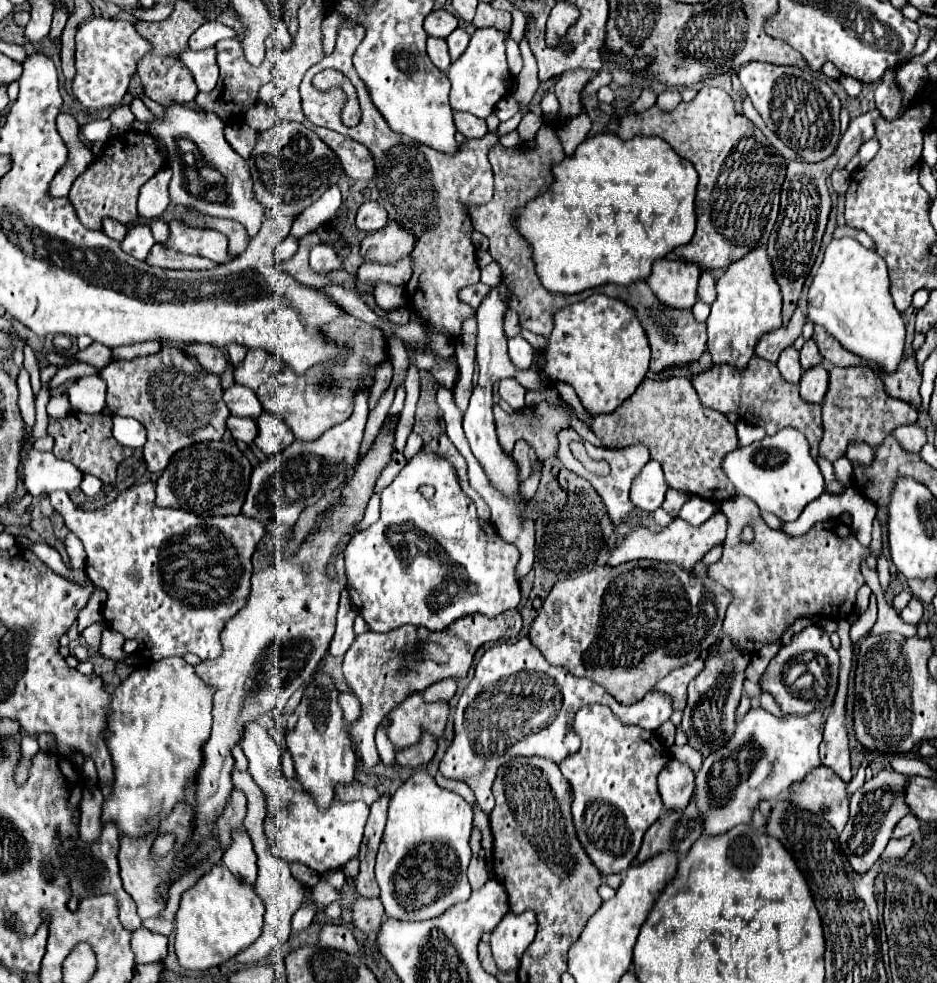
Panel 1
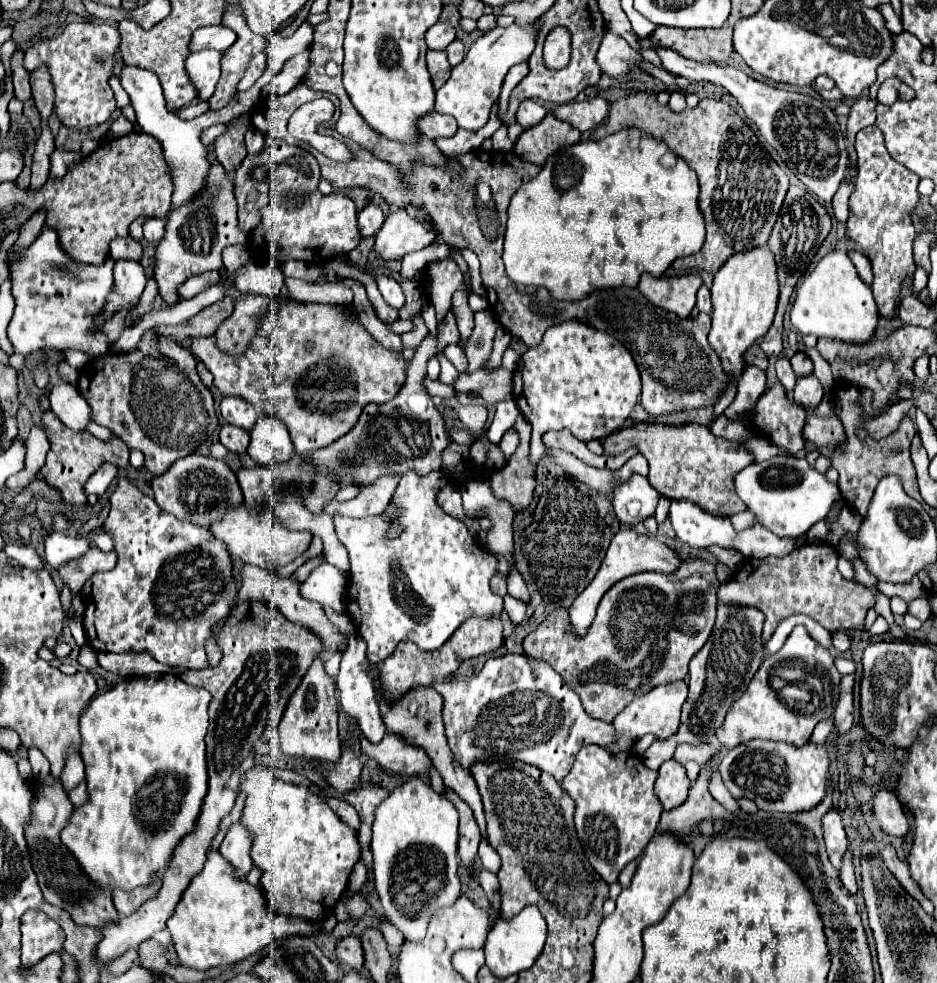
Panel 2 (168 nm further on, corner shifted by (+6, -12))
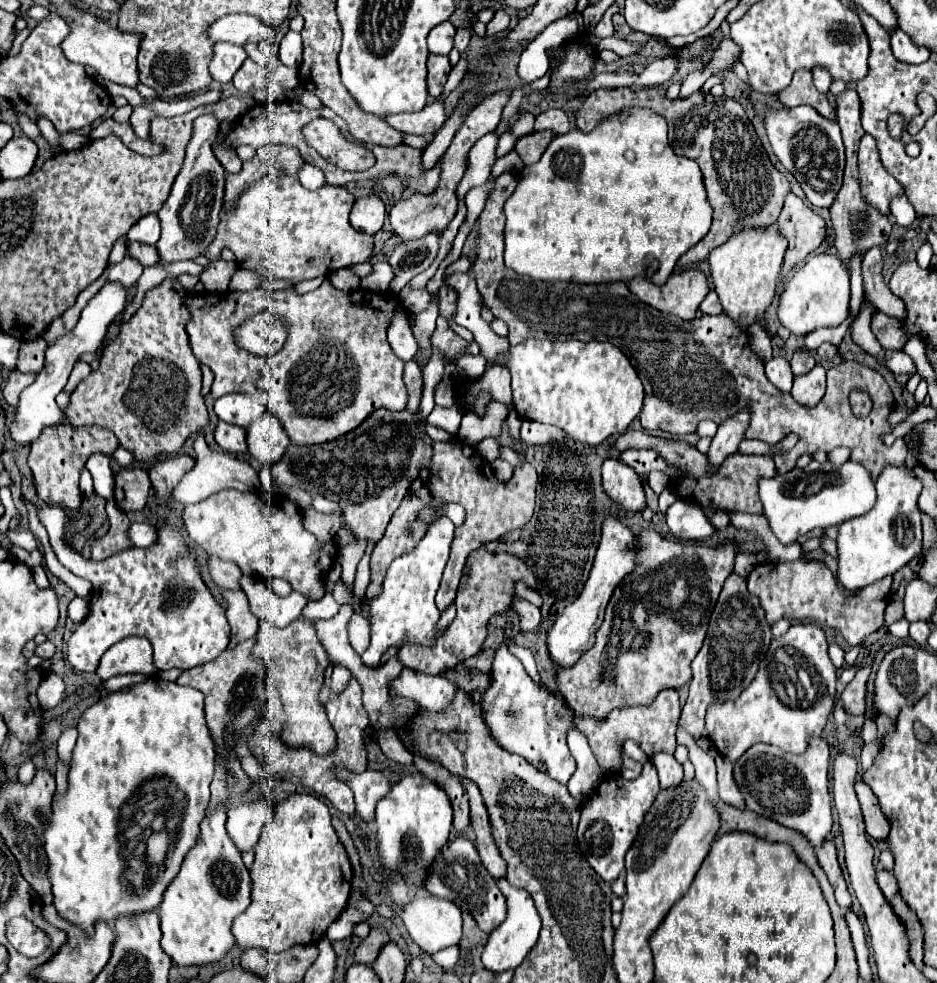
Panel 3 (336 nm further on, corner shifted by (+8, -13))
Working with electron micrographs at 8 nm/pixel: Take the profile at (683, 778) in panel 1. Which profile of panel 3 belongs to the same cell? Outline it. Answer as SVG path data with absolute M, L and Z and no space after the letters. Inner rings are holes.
M657 752L651 762L655 764L657 772L659 772L659 782L661 782L661 788L671 788L671 786L677 786L681 780L683 780L683 766L675 760L673 754L663 754L663 752Z

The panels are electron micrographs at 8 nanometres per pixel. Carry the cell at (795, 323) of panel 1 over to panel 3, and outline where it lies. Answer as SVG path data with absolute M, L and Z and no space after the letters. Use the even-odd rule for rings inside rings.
M741 410L739 414L735 414L733 418L725 420L719 426L719 430L717 430L717 434L715 434L713 442L711 442L709 454L707 454L709 464L711 464L709 472L717 472L721 468L721 462L729 454L737 452L737 446L743 440L743 434L747 430L747 424L749 424L749 414L745 410Z

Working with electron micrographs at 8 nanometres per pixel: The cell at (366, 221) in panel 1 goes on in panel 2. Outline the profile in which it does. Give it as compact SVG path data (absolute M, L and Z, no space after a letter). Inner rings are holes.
M367 205L361 213L359 213L359 231L363 237L371 237L375 235L383 225L383 213L377 205Z

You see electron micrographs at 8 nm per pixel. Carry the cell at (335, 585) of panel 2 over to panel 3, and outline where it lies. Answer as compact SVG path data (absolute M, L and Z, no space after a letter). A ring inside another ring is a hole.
M243 574L239 584L241 584L241 590L249 598L251 612L257 618L267 620L277 628L285 628L295 618L299 618L301 610L307 602L299 592L291 592L287 598L279 598L263 580L259 580L255 576Z

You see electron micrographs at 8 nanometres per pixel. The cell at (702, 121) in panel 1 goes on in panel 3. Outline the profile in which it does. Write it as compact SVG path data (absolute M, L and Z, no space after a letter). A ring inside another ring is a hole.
M651 86L641 90L631 88L601 88L593 92L577 110L575 126L581 132L591 132L603 118L617 114L627 106L645 106L663 114L669 124L669 144L677 156L691 158L699 164L707 188L707 200L713 206L711 230L691 250L679 258L679 266L703 262L713 248L723 244L733 232L747 226L773 226L789 192L787 178L771 164L761 146L743 106L731 98L717 98L709 92L693 92L687 98L669 100L665 86Z

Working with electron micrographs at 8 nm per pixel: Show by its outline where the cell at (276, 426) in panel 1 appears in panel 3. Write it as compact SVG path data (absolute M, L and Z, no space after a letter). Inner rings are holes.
M263 414L247 428L249 452L263 464L275 464L281 460L289 446L289 438L281 422L273 414Z

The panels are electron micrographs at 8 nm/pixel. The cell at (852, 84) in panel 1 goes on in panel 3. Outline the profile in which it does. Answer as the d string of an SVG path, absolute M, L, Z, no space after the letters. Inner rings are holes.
M797 70L791 84L783 88L781 92L777 92L775 98L785 108L795 108L801 105L813 106L819 114L823 114L823 118L835 120L835 108L831 106L829 98L815 88L809 70Z

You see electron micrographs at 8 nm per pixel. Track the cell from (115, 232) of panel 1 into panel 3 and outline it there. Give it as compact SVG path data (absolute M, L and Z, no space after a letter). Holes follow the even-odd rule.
M131 242L131 246L129 246L129 254L131 254L131 258L139 260L143 266L153 266L153 264L159 262L157 248L155 248L155 246L149 246L149 244Z

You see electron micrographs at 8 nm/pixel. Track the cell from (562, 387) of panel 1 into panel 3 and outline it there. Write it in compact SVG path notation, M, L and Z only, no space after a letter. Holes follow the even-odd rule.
M619 460L603 462L603 488L625 512L637 512L645 508L645 492L637 472Z

